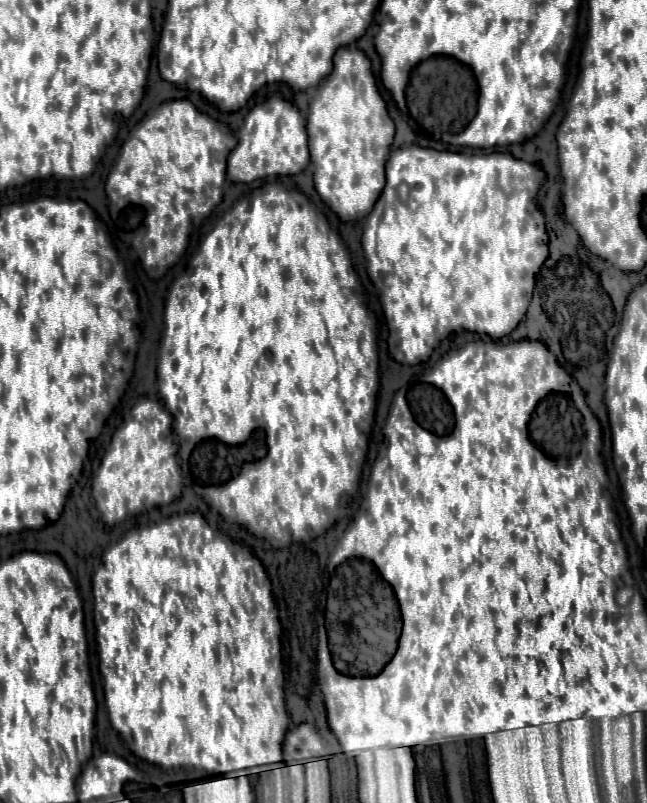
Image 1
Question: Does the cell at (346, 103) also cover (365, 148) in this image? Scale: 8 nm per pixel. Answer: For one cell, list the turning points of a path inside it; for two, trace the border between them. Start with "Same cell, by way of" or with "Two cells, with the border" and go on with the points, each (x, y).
Same cell, by way of (367, 141)

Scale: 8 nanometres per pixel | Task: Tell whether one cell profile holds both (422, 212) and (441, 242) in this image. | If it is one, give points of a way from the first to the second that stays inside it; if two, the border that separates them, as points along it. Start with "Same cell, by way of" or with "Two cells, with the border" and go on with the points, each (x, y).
Same cell, by way of (440, 242)

